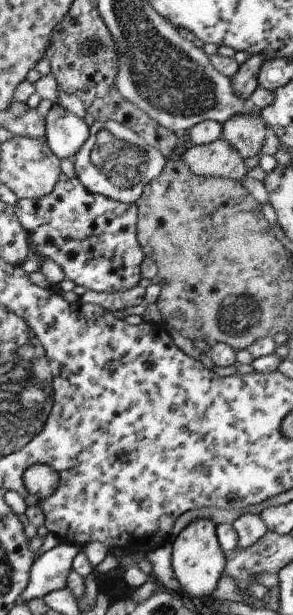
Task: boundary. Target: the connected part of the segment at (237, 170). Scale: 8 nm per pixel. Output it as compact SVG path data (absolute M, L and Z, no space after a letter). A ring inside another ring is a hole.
M222 137L209 144L192 146L182 158L199 176L230 178L242 183L248 173L241 153Z

